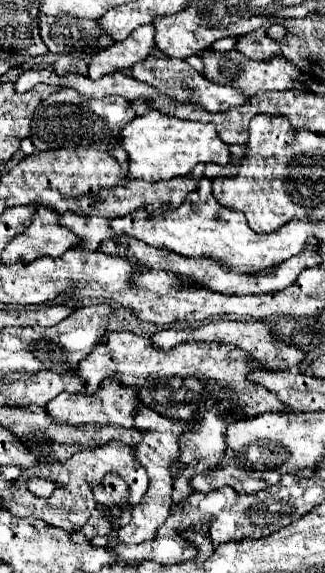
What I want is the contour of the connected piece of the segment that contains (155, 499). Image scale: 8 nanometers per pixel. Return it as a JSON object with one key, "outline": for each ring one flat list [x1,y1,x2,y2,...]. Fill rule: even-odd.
{"outline":[[150,407,138,409,138,415,134,417,134,429,142,431,142,441,136,446,136,455,142,467,148,471,150,487,144,495,142,503,132,509,132,521,126,527,118,529,118,543,144,543,156,537,158,527,168,519,170,507,172,507,172,475,170,475,170,463,178,457,178,435,182,435,182,427,186,427,188,421,174,421,158,415]]}

